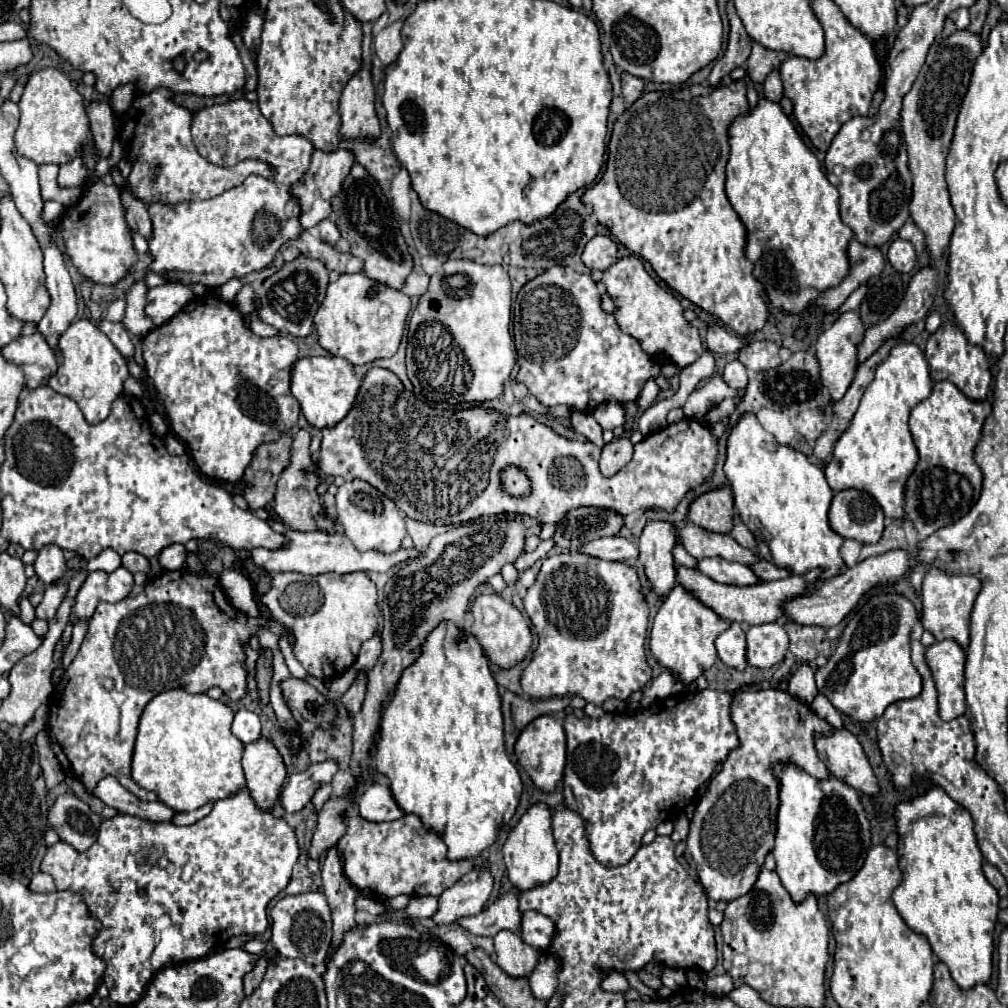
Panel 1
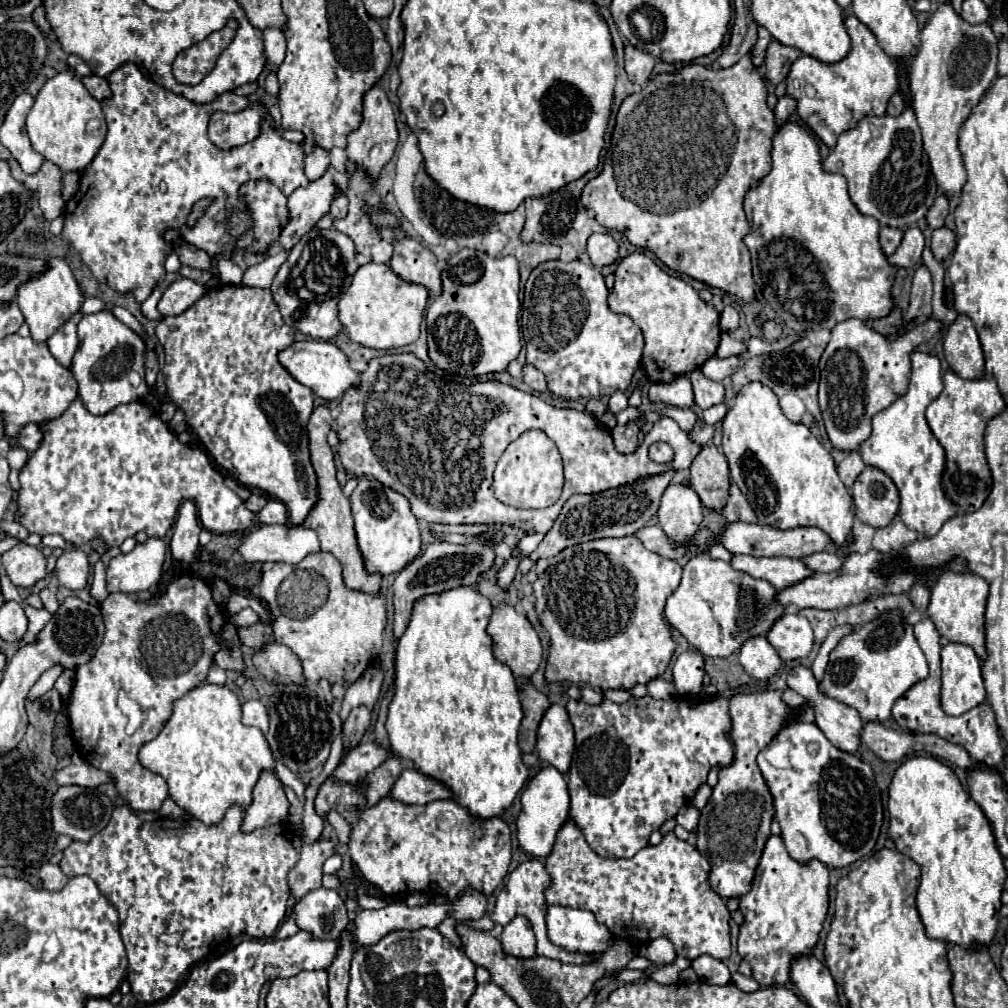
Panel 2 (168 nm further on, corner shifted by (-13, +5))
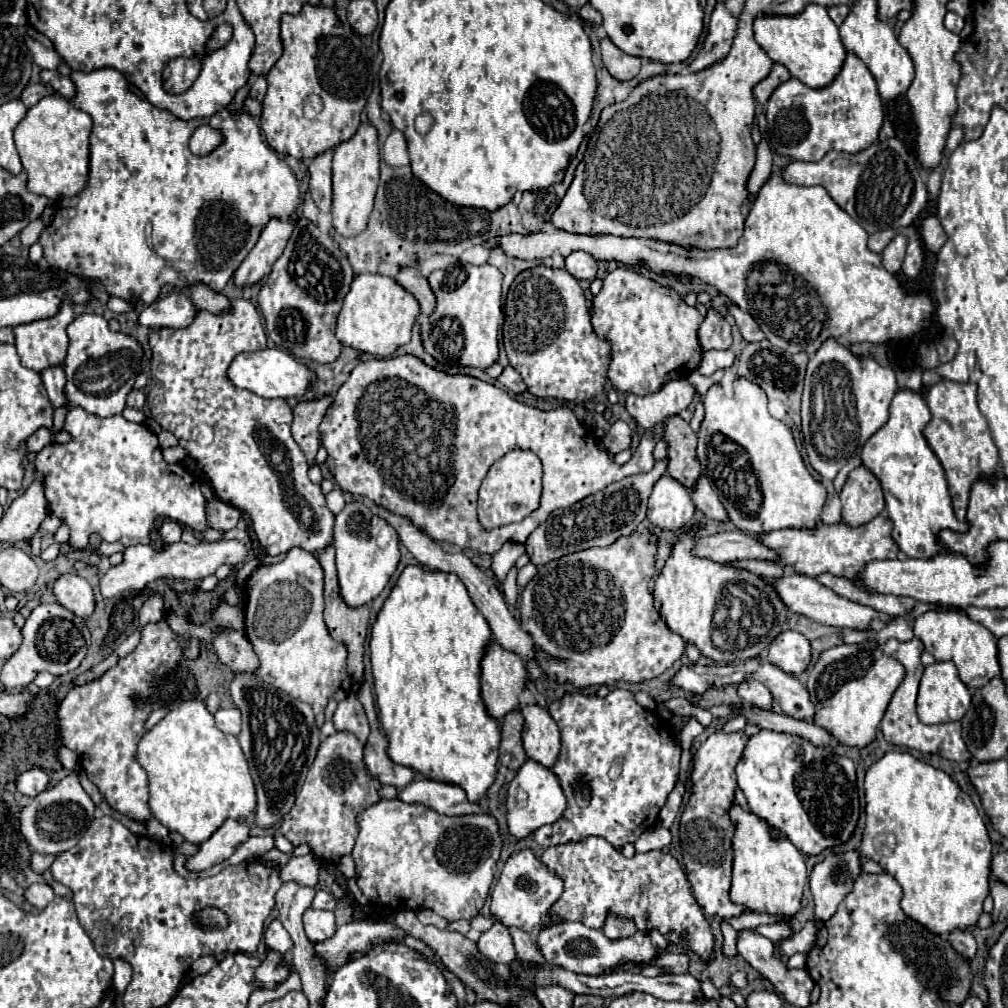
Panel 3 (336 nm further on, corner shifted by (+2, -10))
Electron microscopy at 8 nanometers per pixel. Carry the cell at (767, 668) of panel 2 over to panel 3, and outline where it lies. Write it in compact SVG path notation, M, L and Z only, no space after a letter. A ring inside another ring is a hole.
M743 680L741 684L737 684L737 694L751 706L759 706L759 708L769 708L773 702L771 692L759 680Z

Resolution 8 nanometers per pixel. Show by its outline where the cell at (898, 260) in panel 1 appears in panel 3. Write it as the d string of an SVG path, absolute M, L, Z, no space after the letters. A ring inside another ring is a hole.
M897 234L889 246L881 252L881 260L883 260L883 268L891 274L897 274L901 270L901 264L905 260L905 248L907 248L907 238L903 234Z

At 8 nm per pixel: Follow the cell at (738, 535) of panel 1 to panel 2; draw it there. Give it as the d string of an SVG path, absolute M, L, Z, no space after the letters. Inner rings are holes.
M734 481L730 483L728 501L726 501L726 505L722 507L720 513L724 515L724 519L728 523L734 523L734 521L752 521L754 523L754 521L758 521L752 507L746 501L746 497L740 493L740 489L738 489L738 485Z

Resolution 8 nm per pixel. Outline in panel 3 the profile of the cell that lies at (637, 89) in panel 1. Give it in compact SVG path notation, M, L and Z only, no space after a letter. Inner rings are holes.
M609 38L601 40L601 56L603 56L603 64L609 70L609 74L619 82L633 80L639 74L641 64L643 64L641 58L621 52Z

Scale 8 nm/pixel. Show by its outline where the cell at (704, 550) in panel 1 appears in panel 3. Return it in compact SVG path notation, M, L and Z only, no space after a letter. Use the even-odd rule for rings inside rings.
M877 516L871 522L851 528L847 524L819 524L815 530L777 530L777 532L767 532L759 536L761 544L767 548L773 548L777 552L777 560L769 560L775 566L781 568L793 568L795 574L801 576L819 576L823 572L829 572L833 576L845 576L845 578L855 578L863 566L871 560L885 560L885 558L895 558L897 554L897 544L891 538L891 522L885 516Z

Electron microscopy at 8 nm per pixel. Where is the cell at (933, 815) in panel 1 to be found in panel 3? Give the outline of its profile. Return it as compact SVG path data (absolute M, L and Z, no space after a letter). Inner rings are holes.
M887 752L879 762L875 762L865 776L865 814L867 814L867 822L865 822L865 832L863 832L863 842L861 842L861 854L873 862L877 862L885 872L889 872L903 888L905 896L901 900L901 908L903 912L917 920L921 926L925 926L929 932L937 934L937 936L949 936L949 932L953 932L953 928L973 928L983 912L983 900L989 896L989 874L991 874L991 840L987 836L987 828L985 822L981 820L977 808L973 806L971 798L941 770L913 758L911 754L901 754L901 752Z

